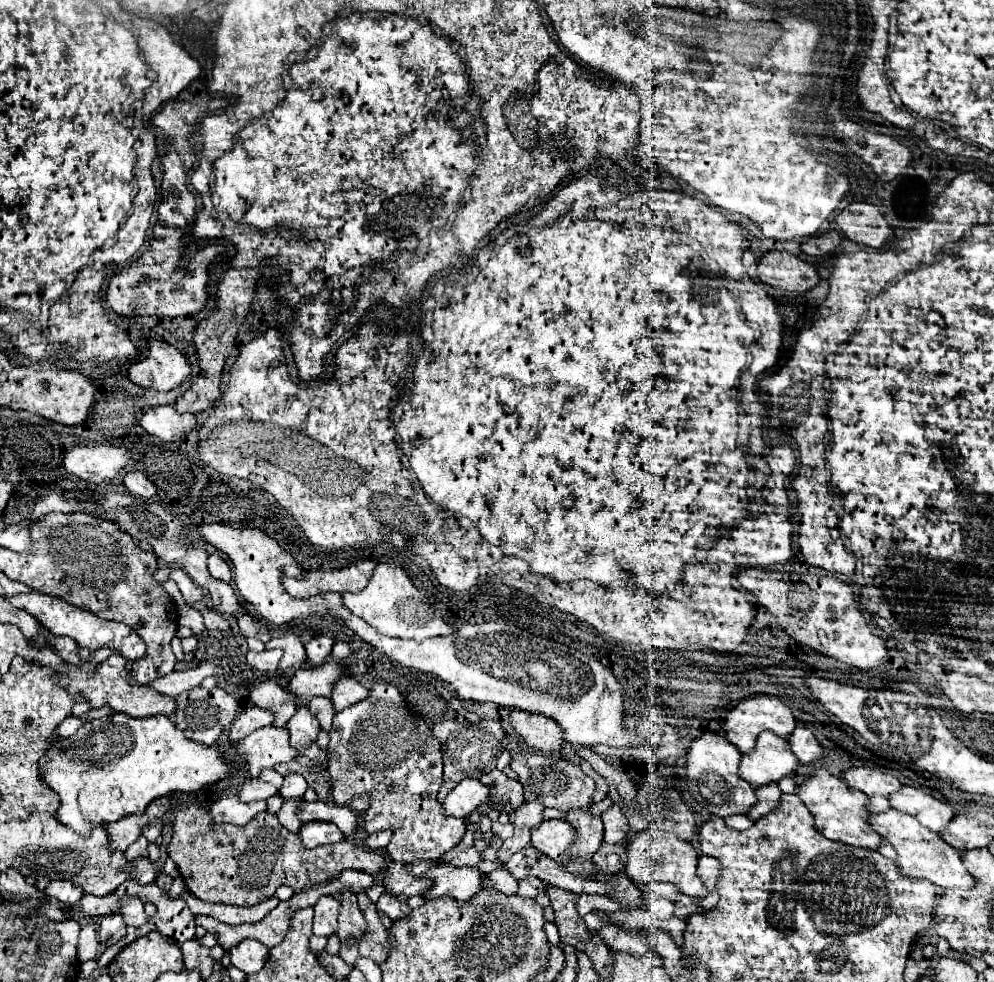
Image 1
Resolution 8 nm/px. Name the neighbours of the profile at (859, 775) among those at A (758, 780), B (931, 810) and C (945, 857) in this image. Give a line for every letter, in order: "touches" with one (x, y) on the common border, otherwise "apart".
A: apart
B: touches (894, 793)
C: touches (881, 812)

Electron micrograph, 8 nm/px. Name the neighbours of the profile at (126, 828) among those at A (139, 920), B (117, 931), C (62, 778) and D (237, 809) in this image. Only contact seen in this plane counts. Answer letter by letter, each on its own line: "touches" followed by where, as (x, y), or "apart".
A: apart
B: apart
C: touches (124, 815)
D: apart

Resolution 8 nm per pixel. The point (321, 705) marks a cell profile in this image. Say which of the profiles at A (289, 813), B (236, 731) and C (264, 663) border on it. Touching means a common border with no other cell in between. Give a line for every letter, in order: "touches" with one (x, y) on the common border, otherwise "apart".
A: apart
B: apart
C: apart

